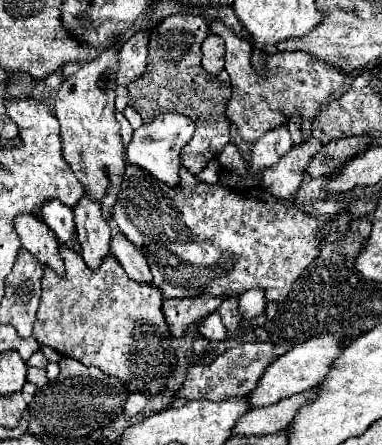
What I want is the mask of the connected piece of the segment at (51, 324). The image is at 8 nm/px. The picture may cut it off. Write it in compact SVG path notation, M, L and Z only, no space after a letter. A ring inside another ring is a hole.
M60 246L60 254L66 264L66 276L58 276L54 274L54 270L44 268L42 298L32 336L40 344L52 346L62 356L70 356L82 362L84 366L98 366L104 374L114 374L122 378L122 382L126 382L126 386L130 386L130 390L134 392L142 392L146 396L160 394L166 380L172 376L172 358L174 358L174 352L170 350L172 338L170 332L166 330L166 320L162 318L162 292L154 286L130 280L114 256L108 256L98 270L90 270L78 252ZM88 318L96 320L96 340L92 338L92 320L86 322Z

